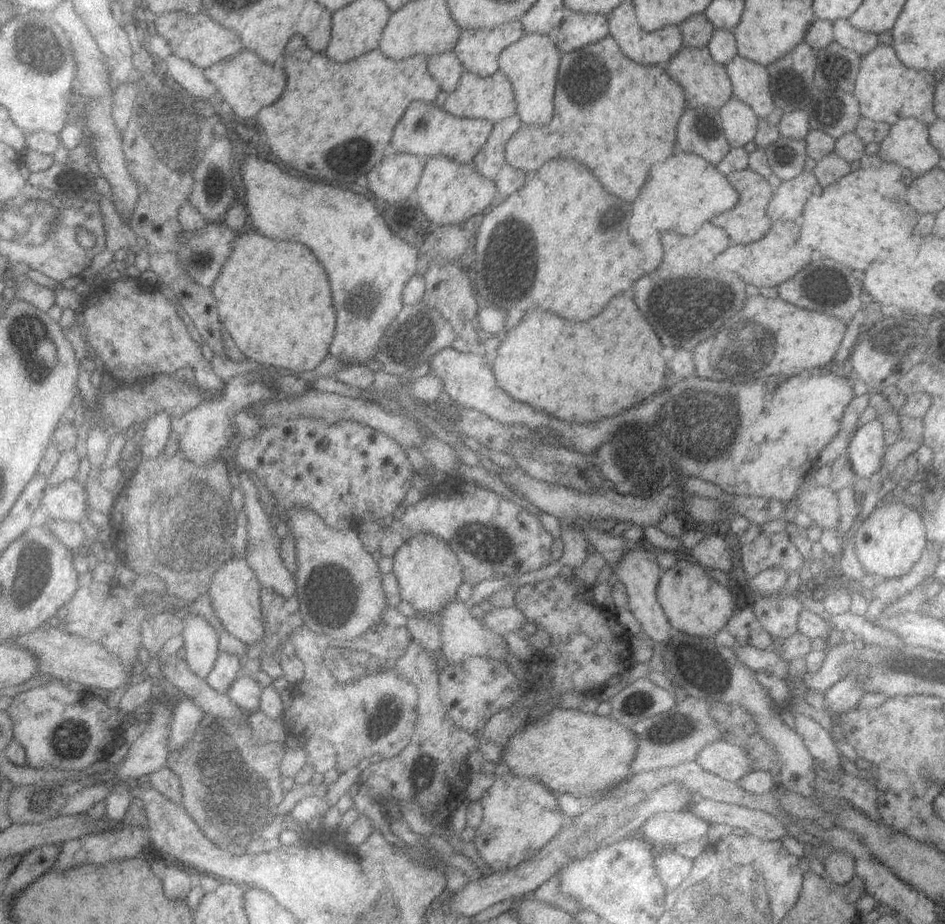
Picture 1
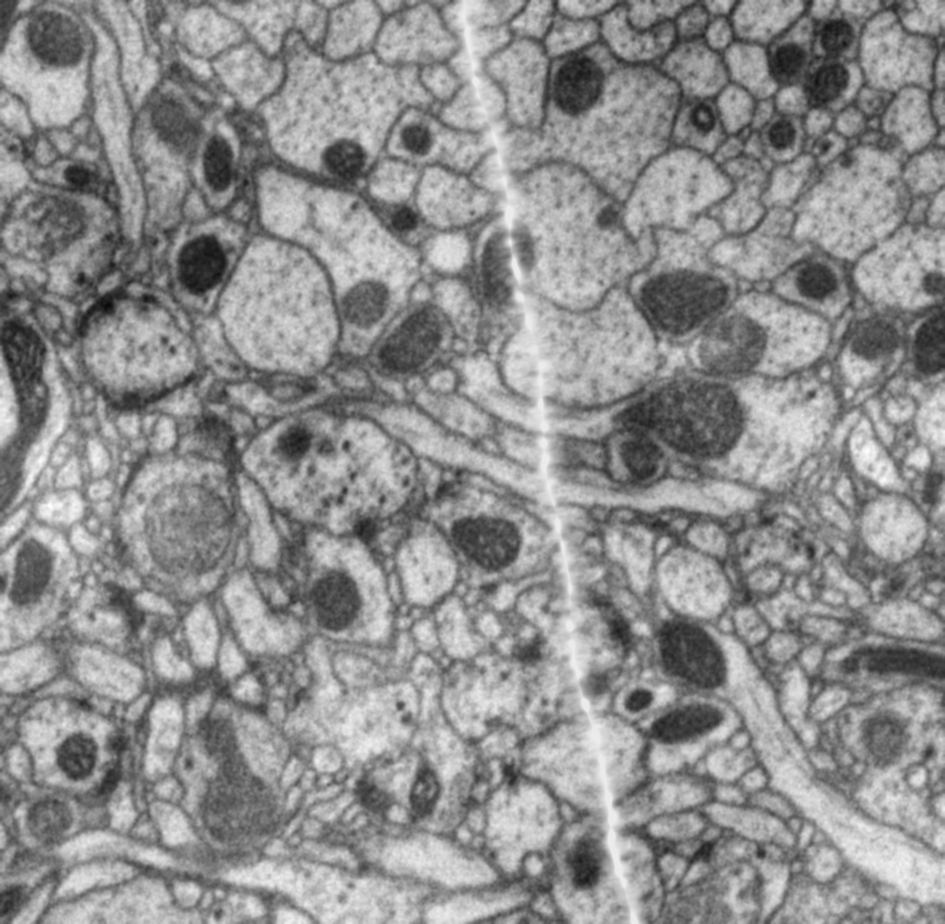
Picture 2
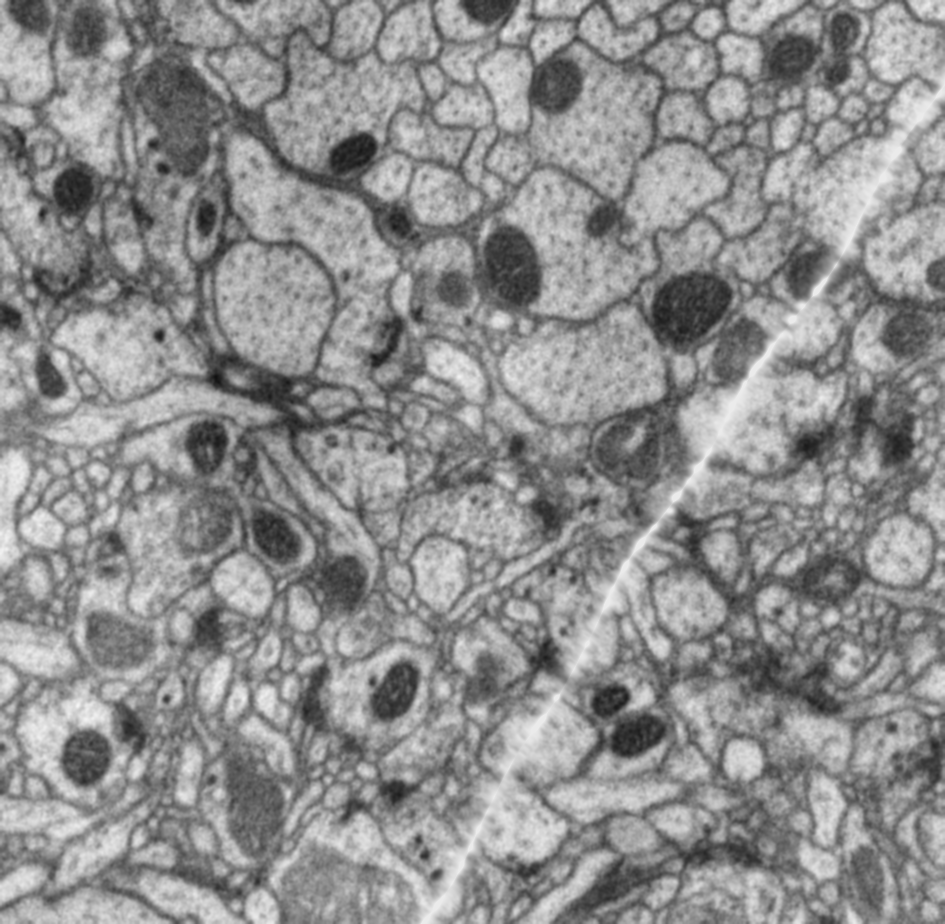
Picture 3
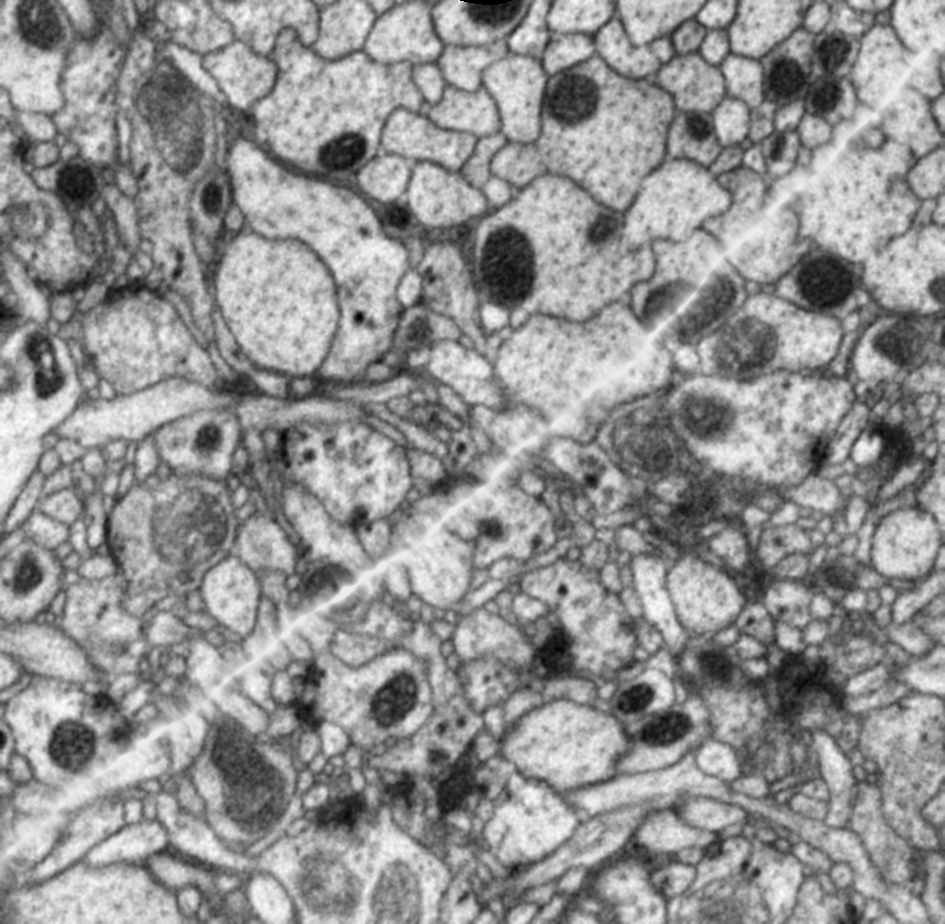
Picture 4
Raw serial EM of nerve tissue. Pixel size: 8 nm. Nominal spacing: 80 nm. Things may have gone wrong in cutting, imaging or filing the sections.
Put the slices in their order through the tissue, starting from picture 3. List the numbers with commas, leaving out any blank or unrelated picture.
3, 4, 1, 2

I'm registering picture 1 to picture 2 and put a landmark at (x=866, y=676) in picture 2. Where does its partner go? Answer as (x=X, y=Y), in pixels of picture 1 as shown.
(x=865, y=682)

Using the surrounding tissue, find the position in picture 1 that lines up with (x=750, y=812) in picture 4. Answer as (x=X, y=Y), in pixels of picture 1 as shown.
(x=750, y=808)

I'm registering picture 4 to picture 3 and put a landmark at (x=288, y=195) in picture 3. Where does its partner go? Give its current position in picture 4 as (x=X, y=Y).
(x=286, y=191)

